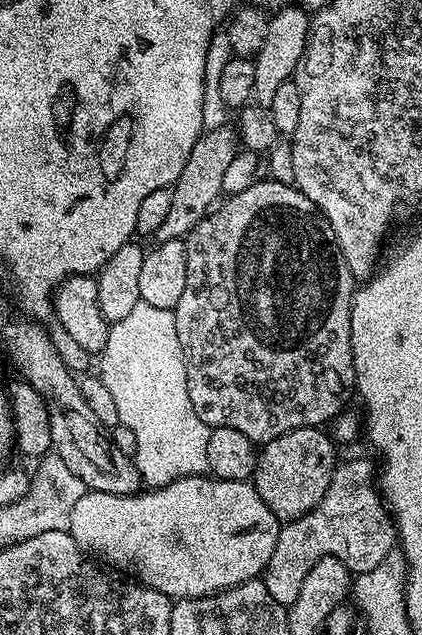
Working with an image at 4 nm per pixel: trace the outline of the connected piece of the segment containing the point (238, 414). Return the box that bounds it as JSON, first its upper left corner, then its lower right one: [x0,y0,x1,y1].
[173,178,356,445]

